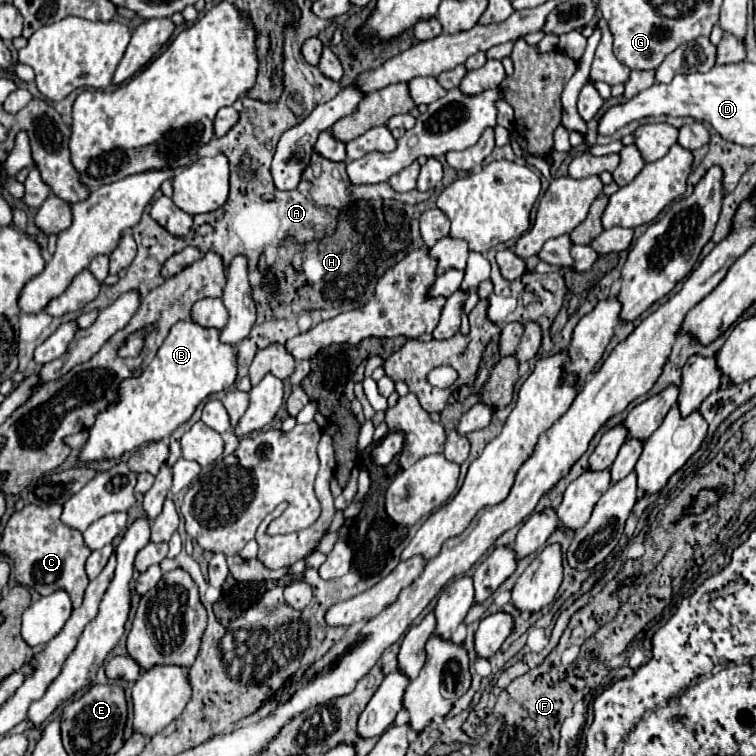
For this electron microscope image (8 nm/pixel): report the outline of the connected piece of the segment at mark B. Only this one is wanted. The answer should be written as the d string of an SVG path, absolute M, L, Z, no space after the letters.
M191 320L173 324L151 364L139 376L123 380L119 384L119 400L95 416L89 440L77 460L83 464L117 460L143 444L163 440L177 426L185 424L209 394L227 390L235 378L235 352L229 344L219 342L219 330L203 328Z

